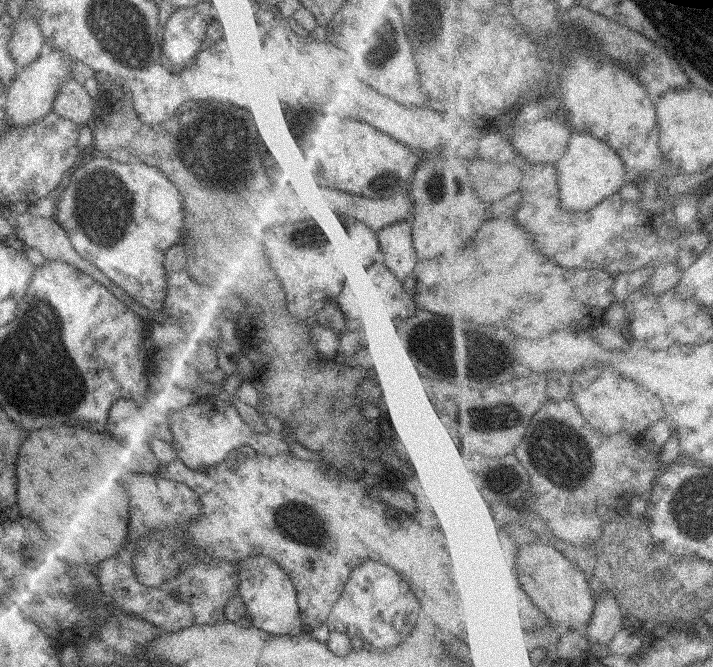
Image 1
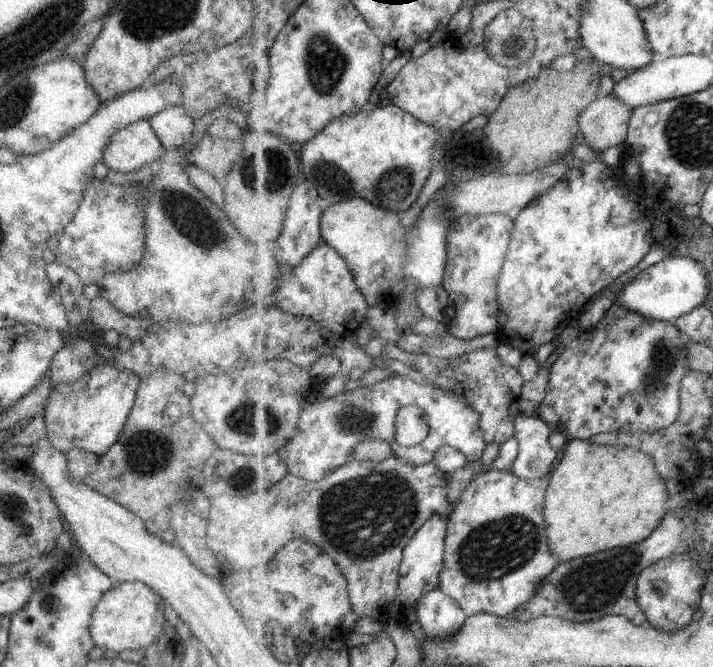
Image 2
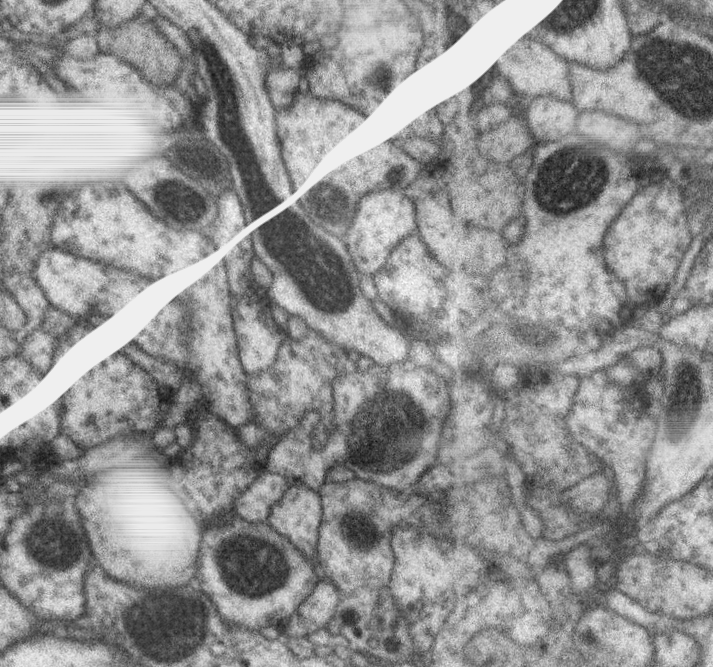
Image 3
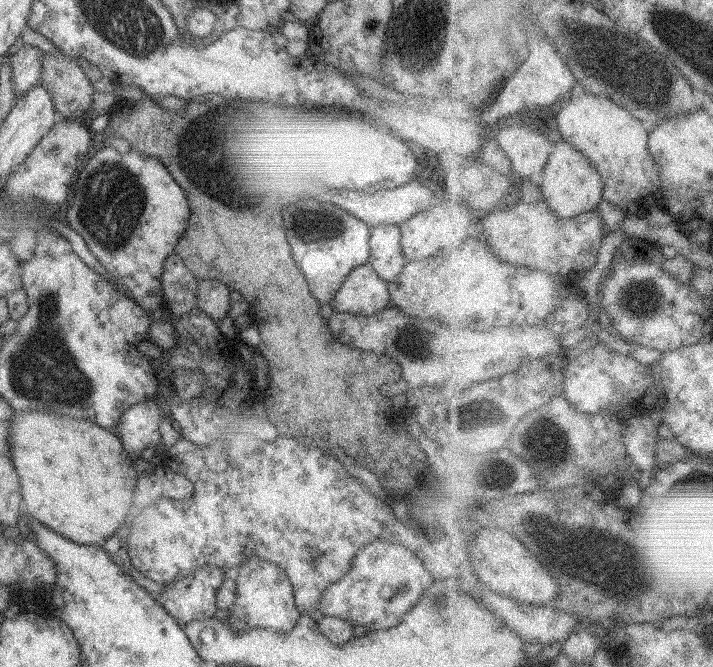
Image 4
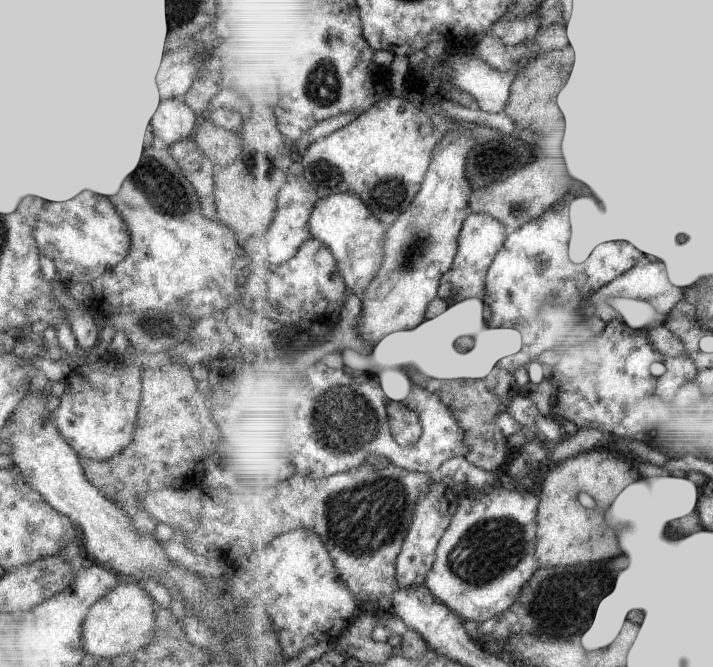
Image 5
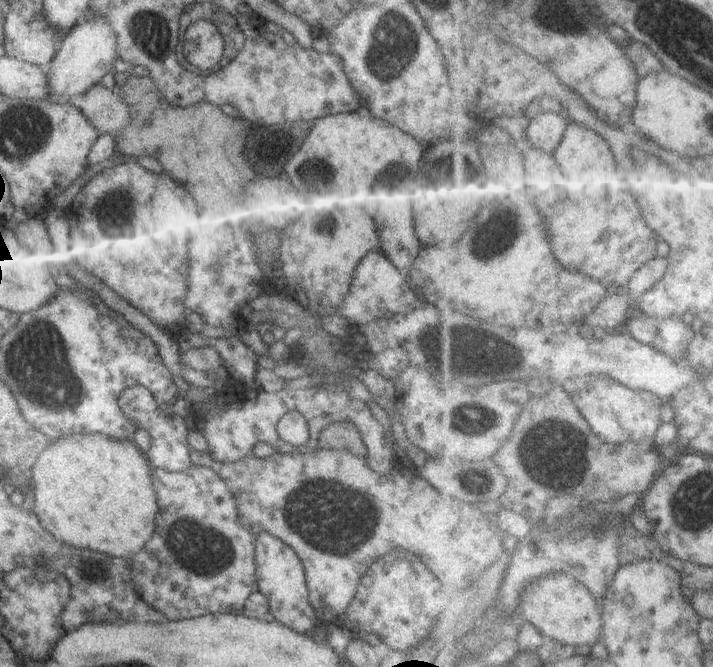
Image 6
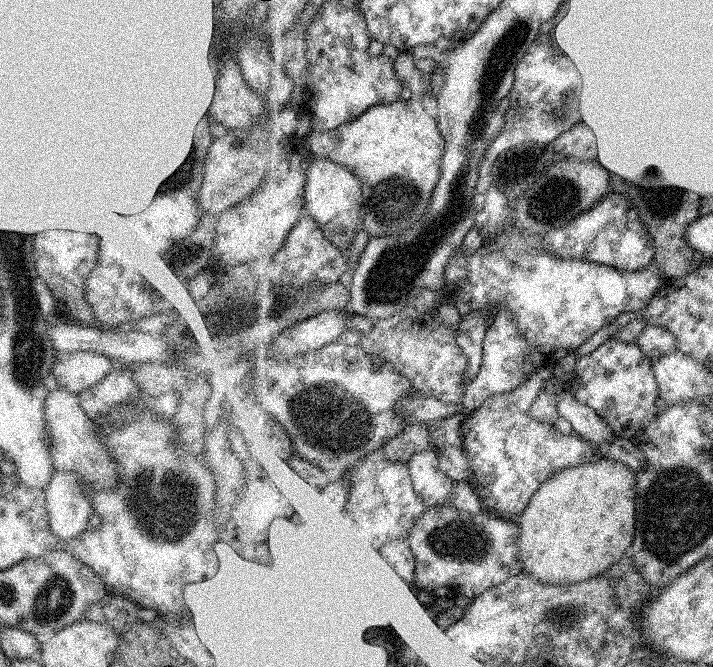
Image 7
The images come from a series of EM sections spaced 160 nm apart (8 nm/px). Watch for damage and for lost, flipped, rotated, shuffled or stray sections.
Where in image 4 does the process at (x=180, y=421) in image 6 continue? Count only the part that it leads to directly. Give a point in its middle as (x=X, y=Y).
(x=138, y=428)

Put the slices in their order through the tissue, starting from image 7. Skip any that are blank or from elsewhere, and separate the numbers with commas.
7, 3, 5, 2, 6, 1, 4

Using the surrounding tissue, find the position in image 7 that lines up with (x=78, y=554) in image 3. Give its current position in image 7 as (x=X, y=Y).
(x=652, y=535)

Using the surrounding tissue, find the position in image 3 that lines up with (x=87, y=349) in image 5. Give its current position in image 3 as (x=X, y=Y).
(x=633, y=359)

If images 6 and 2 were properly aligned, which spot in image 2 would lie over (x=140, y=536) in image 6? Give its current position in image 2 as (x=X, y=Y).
(x=566, y=536)

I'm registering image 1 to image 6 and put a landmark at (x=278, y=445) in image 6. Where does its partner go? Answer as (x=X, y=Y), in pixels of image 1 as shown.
(x=263, y=458)

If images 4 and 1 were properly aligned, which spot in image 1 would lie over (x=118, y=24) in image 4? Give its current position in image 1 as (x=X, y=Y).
(x=104, y=25)

